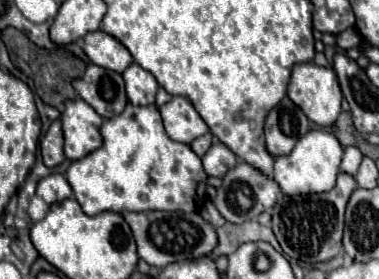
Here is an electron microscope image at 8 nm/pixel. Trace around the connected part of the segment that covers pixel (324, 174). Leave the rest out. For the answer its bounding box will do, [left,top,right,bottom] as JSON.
[273,131,343,195]

